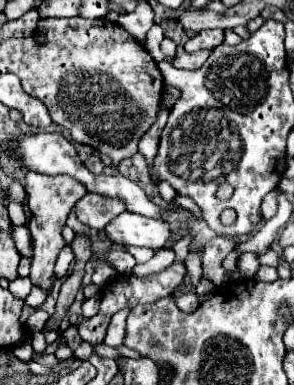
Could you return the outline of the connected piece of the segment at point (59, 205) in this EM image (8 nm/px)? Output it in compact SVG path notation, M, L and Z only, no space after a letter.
M34 171L26 173L26 193L28 193L28 209L30 209L30 233L34 237L34 257L30 265L30 279L34 285L40 285L44 289L52 287L52 273L54 263L58 257L58 251L64 247L64 239L60 235L62 227L66 225L66 217L74 203L87 193L87 189L72 177L50 177L50 175L38 175Z

